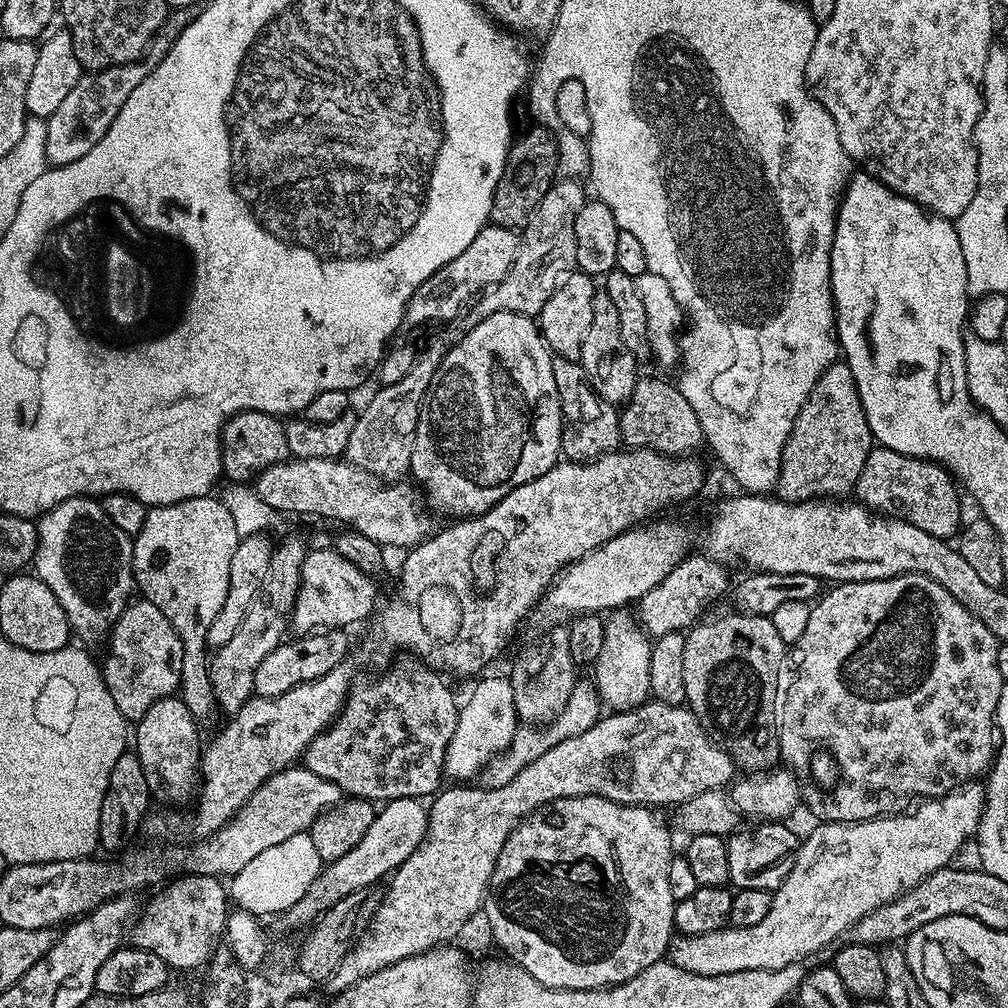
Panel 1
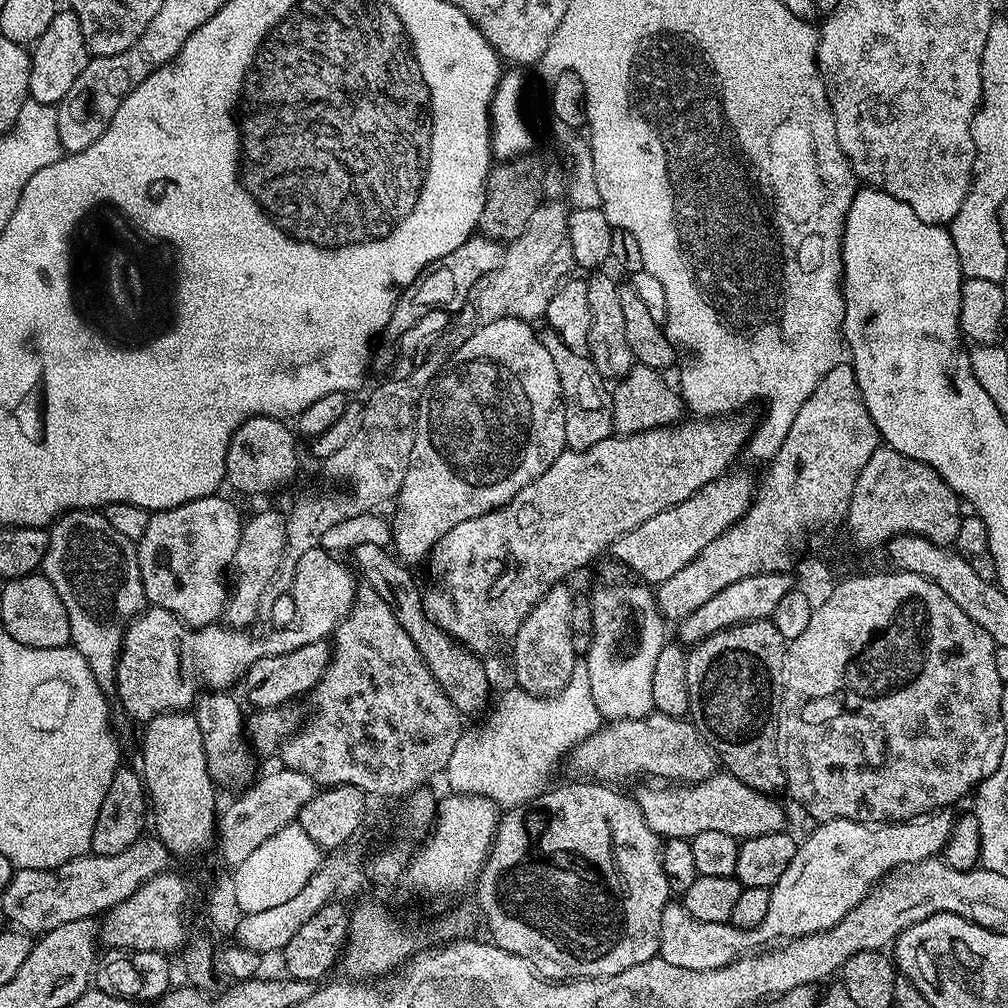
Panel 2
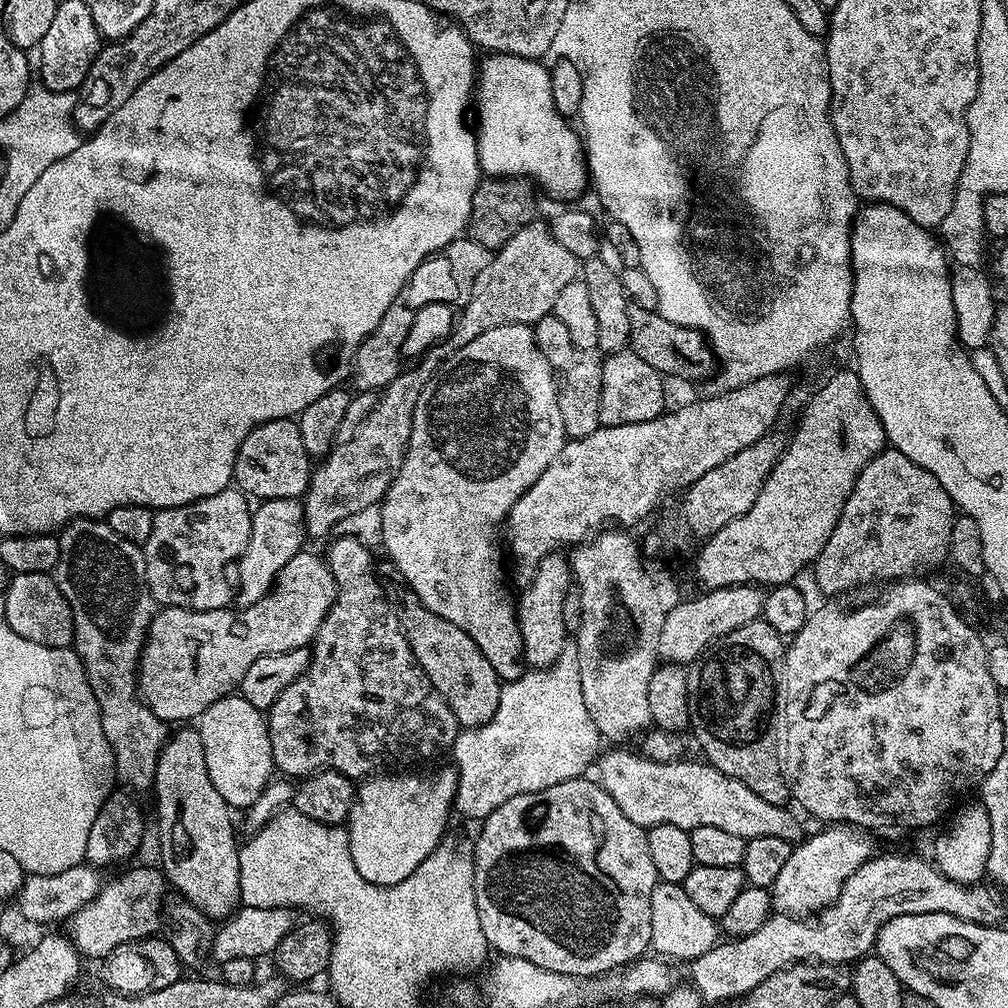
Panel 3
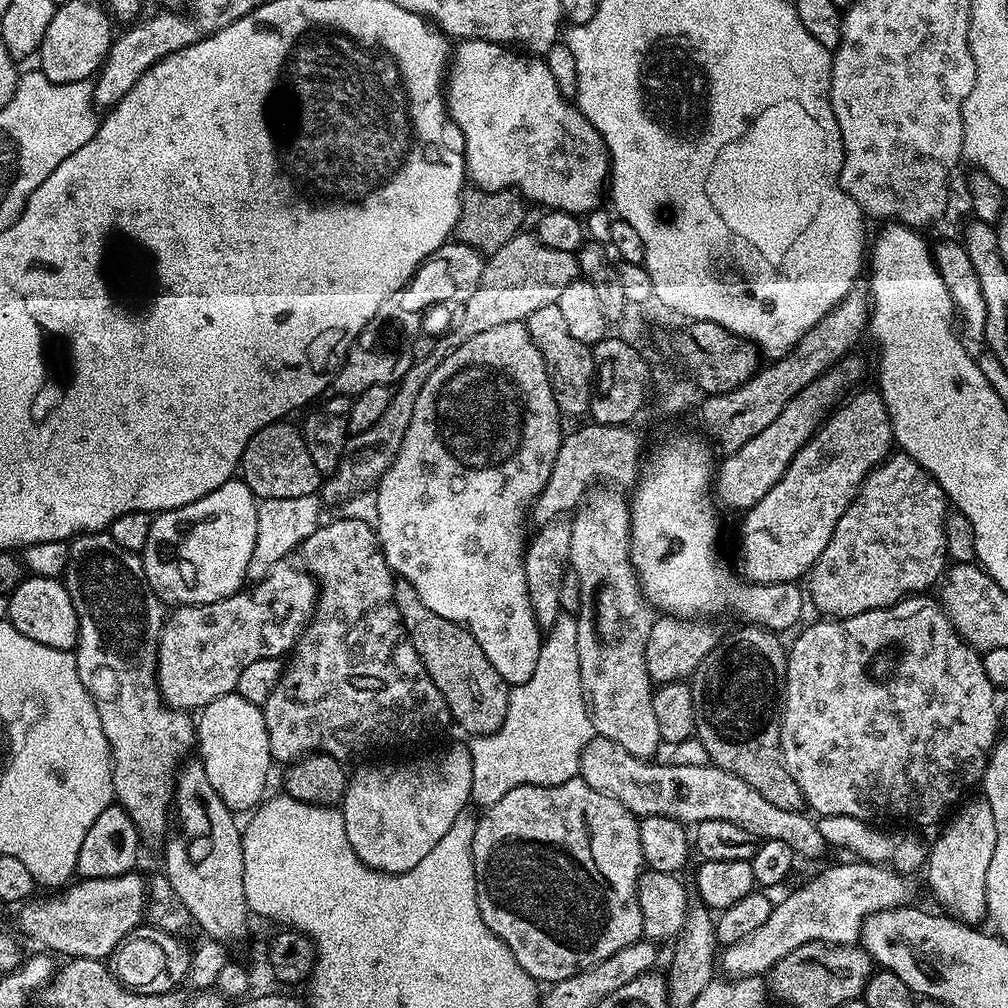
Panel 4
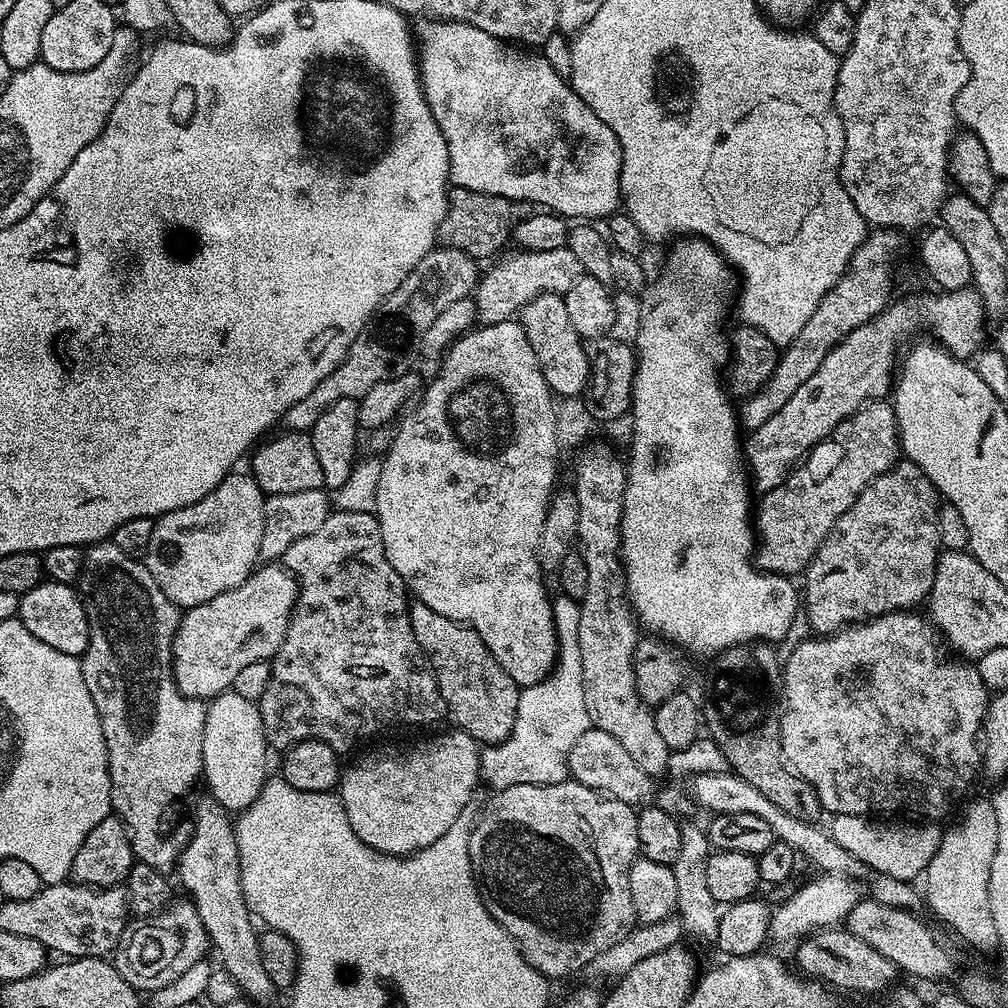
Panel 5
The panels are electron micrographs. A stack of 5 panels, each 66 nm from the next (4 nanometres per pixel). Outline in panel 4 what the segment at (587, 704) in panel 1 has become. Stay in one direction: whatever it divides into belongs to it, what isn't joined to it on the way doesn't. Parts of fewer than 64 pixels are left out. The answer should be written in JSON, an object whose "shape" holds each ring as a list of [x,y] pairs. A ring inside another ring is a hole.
{"shape":[[[561,612],[547,629],[541,643],[534,674],[524,683],[513,685],[508,693],[506,718],[497,732],[473,737],[468,749],[471,754],[471,801],[485,808],[504,798],[518,786],[540,785],[552,788],[575,779],[579,773],[581,752],[595,736],[593,720],[588,716],[578,659],[578,628],[573,615]]]}

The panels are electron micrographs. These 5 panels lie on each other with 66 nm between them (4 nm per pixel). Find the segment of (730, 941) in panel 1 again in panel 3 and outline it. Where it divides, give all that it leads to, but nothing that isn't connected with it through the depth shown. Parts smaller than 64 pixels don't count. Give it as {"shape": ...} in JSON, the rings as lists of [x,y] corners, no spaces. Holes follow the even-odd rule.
{"shape":[[[828,826],[825,829],[825,832],[814,833],[809,840],[801,839],[793,847],[786,866],[782,866],[770,889],[772,907],[777,913],[808,918],[823,912],[839,898],[846,878],[872,859],[874,849],[867,831],[852,826]],[[657,883],[654,894],[650,894],[650,942],[657,957],[691,962],[715,948],[721,936],[719,923],[690,902],[683,883]]]}

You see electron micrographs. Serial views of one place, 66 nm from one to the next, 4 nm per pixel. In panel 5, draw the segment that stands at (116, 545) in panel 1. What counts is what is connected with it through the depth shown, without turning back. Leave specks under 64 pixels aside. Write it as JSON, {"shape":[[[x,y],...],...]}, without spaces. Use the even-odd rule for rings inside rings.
{"shape":[[[110,542],[93,544],[83,553],[83,564],[78,579],[78,591],[80,601],[86,610],[86,618],[90,626],[90,642],[86,646],[83,657],[80,660],[82,666],[82,678],[86,678],[86,690],[90,690],[90,698],[94,698],[94,706],[98,710],[98,718],[102,722],[102,734],[106,738],[106,750],[108,751],[108,769],[110,770],[110,782],[112,783],[112,812],[120,817],[124,824],[124,831],[128,833],[128,841],[132,844],[132,855],[139,863],[146,866],[154,866],[154,870],[168,874],[177,867],[180,853],[188,845],[188,839],[192,836],[193,821],[184,813],[184,799],[192,792],[192,787],[202,780],[204,763],[202,762],[202,734],[206,734],[206,714],[208,713],[205,701],[192,700],[184,696],[178,690],[176,679],[172,677],[172,643],[174,634],[180,625],[181,609],[162,594],[158,582],[150,574],[147,563],[141,562],[137,557],[122,554],[118,546]]]}

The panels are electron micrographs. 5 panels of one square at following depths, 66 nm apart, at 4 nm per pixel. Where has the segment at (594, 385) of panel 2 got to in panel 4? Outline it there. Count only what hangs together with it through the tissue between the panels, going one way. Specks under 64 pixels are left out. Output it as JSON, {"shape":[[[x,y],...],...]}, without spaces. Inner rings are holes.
{"shape":[[[556,304],[544,306],[532,313],[527,319],[528,333],[537,347],[542,360],[546,362],[547,376],[550,378],[551,392],[561,415],[587,415],[591,409],[592,390],[595,381],[595,364],[592,348],[571,337],[562,312]]]}

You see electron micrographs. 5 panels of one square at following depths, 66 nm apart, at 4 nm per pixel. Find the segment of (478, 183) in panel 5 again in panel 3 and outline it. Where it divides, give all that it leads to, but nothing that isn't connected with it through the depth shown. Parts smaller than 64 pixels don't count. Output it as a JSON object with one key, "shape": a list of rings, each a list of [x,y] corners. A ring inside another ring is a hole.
{"shape":[[[488,52],[485,60],[481,59],[478,64],[478,71],[474,81],[474,112],[476,108],[476,124],[474,120],[474,131],[476,133],[476,149],[478,150],[478,162],[480,163],[480,171],[485,177],[527,177],[533,185],[541,193],[549,192],[556,200],[568,200],[564,202],[572,202],[575,196],[580,196],[590,184],[590,171],[588,161],[586,159],[586,151],[582,143],[582,136],[575,127],[571,128],[569,121],[562,114],[558,114],[558,110],[552,104],[552,95],[550,94],[550,71],[547,67],[543,68],[540,60],[531,60],[530,58],[522,58],[514,54],[506,54],[505,52]]]}

